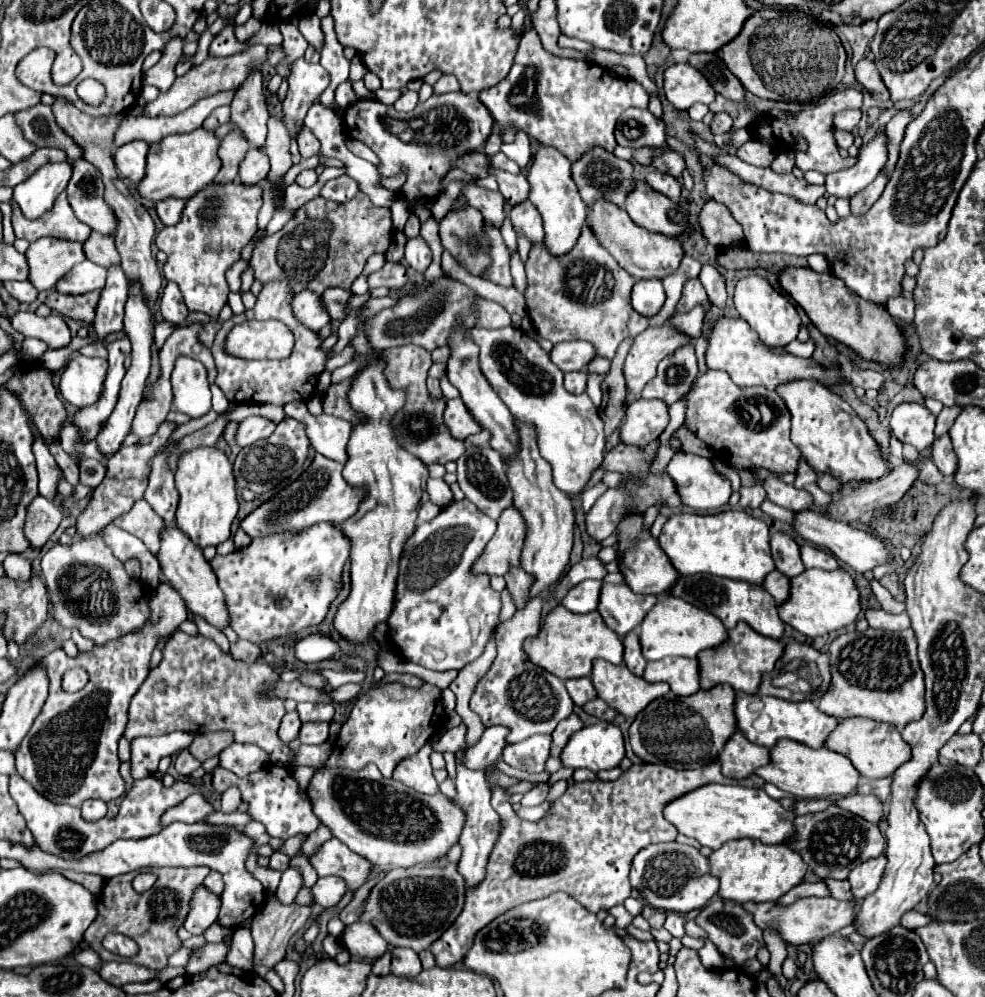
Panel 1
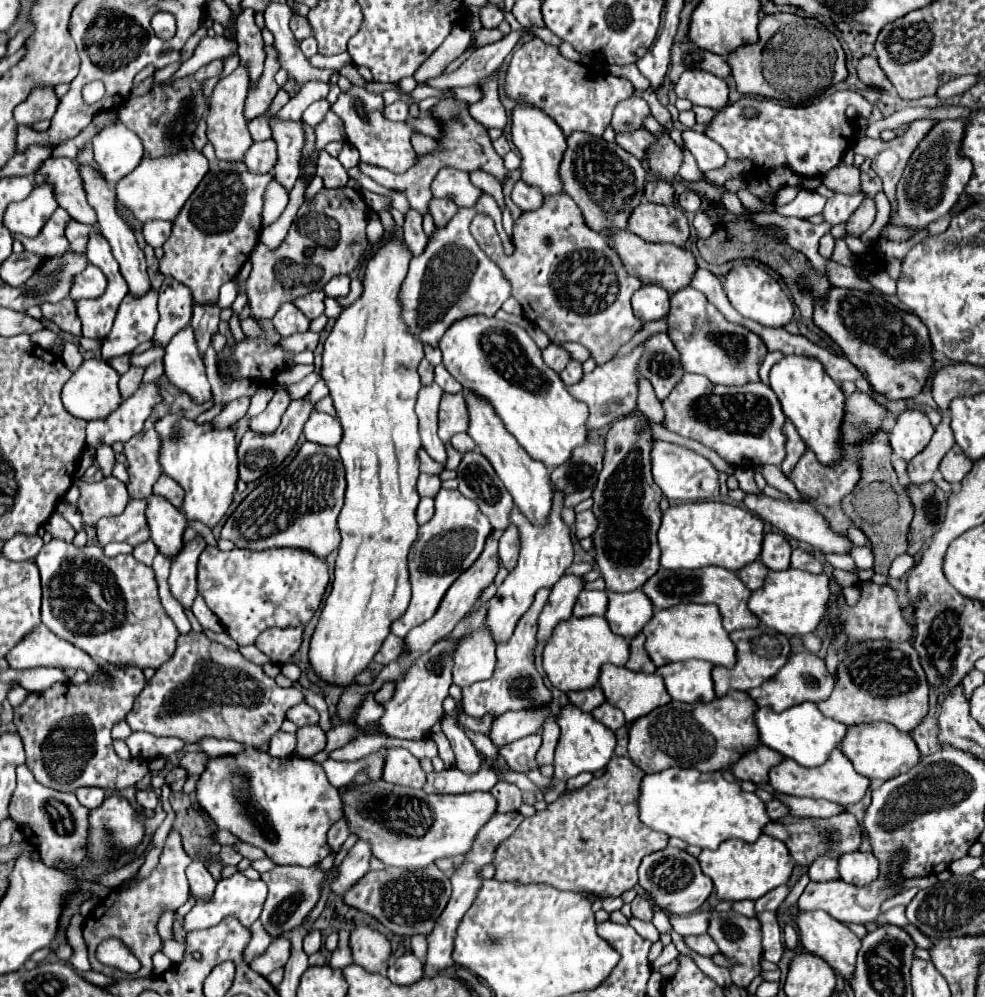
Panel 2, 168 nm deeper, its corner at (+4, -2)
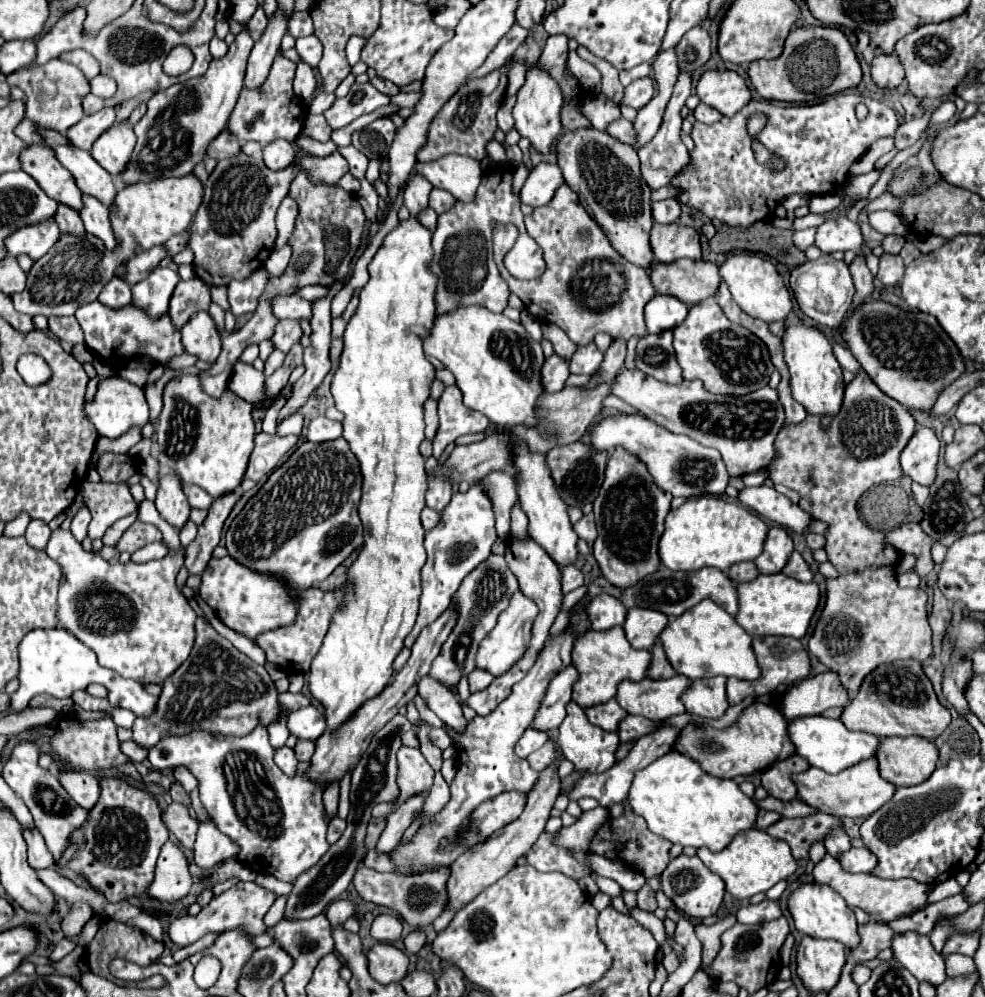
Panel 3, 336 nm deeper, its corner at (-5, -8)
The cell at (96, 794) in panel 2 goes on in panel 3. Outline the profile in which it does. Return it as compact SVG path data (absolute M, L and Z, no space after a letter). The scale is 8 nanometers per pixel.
M72 772L72 774L64 774L60 778L60 782L66 788L66 792L86 810L92 810L100 798L100 784L98 784L96 776Z

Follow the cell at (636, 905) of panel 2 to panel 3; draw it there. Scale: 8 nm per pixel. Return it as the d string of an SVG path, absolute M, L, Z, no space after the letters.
M644 884L642 890L640 890L636 896L638 896L638 908L640 908L640 910L644 910L644 912L654 912L654 910L658 908L656 896L654 896L654 892L648 888L648 884Z

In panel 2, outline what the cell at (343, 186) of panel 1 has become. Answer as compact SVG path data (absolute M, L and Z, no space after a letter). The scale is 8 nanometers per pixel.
M319 150L317 176L321 176L325 180L325 188L341 188L349 180L349 176L343 174L341 162L337 158L329 156L325 150Z

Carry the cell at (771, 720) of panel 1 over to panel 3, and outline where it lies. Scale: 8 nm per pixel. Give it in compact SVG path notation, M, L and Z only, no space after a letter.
M804 716L804 718L794 718L786 726L790 742L794 744L794 750L798 756L806 758L810 766L820 768L828 774L838 774L844 768L864 760L872 758L878 748L878 738L866 732L852 732L848 730L840 720L832 720L826 716Z

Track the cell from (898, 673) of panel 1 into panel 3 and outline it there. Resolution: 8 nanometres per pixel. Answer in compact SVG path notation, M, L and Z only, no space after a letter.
M894 660L880 664L862 682L858 696L844 708L840 716L848 730L860 730L882 736L920 736L934 740L950 724L950 712L938 702L932 682L918 660Z

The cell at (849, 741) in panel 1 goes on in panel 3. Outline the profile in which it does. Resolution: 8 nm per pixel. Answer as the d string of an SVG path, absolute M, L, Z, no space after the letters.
M890 736L880 738L876 760L886 782L894 786L914 786L934 772L938 750L930 740L920 736Z

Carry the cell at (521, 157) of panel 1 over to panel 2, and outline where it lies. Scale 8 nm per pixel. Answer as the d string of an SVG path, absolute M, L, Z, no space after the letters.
M495 78L487 80L483 86L483 98L471 104L473 116L485 124L487 129L498 128L503 130L507 124L507 112L499 100L499 82Z

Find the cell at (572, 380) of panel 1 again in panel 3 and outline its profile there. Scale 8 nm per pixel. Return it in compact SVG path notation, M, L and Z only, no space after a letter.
M588 344L586 348L578 348L576 354L570 360L570 370L572 374L586 374L592 376L602 362L602 354L598 352L598 348L594 344Z

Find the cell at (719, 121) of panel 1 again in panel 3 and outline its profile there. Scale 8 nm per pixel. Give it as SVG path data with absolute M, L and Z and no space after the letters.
M698 104L698 108L694 110L694 116L696 116L696 120L698 122L702 122L702 124L714 124L714 122L718 122L720 118L722 118L722 114L718 112L718 110L714 110L714 108L710 108L710 106L706 106L706 104Z

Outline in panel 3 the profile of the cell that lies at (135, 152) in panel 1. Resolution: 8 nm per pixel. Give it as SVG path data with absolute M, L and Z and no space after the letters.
M114 124L94 142L90 154L104 170L108 170L112 176L118 176L126 170L134 146L136 146L136 136L132 128Z

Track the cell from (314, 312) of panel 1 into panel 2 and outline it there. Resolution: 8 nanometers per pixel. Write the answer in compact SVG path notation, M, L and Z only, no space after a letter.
M291 302L283 304L271 322L273 322L275 332L279 336L291 336L295 332L307 332L309 330L309 320Z

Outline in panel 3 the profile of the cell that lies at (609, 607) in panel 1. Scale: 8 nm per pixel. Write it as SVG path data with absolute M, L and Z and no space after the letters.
M630 608L626 612L624 632L626 640L634 648L646 648L650 650L660 632L666 628L668 616L662 616L662 612L654 612L650 608Z

